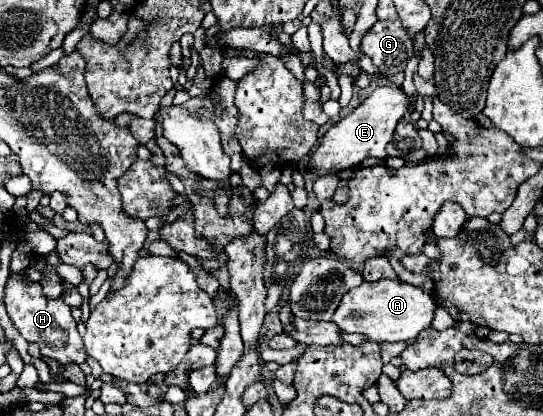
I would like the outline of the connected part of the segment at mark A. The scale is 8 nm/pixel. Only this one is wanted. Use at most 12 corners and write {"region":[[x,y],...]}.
{"region":[[363,281],[333,315],[341,331],[409,341],[435,297],[405,281]]}

